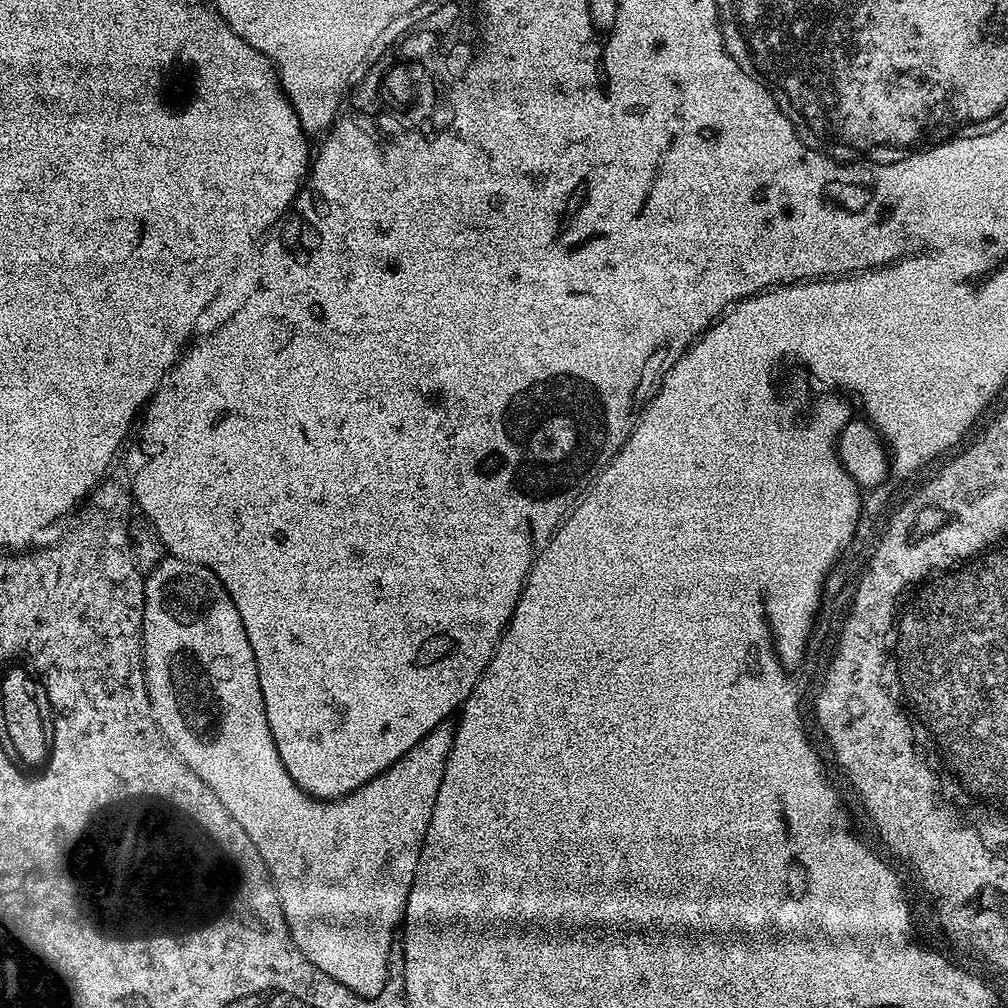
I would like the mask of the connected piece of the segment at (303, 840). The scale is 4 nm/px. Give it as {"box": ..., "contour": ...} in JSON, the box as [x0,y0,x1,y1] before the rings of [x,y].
{"box":[142,554,454,998],"contour":[[[171,554],[165,555],[161,560],[157,560],[156,564],[153,565],[147,575],[144,576],[144,630],[142,635],[144,638],[144,677],[146,678],[148,697],[150,698],[150,706],[152,707],[154,718],[156,719],[156,725],[160,728],[160,732],[164,736],[164,739],[167,740],[169,748],[179,756],[180,761],[183,762],[183,764],[190,766],[190,770],[194,770],[194,774],[198,774],[198,778],[202,778],[202,782],[206,782],[206,786],[210,786],[210,790],[214,790],[214,794],[222,802],[222,806],[226,806],[228,813],[235,818],[237,829],[243,832],[244,835],[249,836],[254,842],[258,854],[262,854],[264,864],[268,868],[269,874],[272,875],[272,883],[276,886],[276,893],[280,896],[280,905],[284,911],[284,917],[288,923],[288,929],[292,935],[292,940],[298,946],[298,950],[302,950],[304,957],[314,966],[318,966],[318,970],[322,970],[322,974],[334,978],[334,982],[346,986],[354,994],[358,994],[365,998],[377,996],[378,993],[384,989],[384,985],[387,984],[390,975],[390,963],[388,964],[388,959],[392,956],[392,939],[394,939],[395,936],[397,939],[398,929],[401,927],[404,918],[406,902],[410,898],[410,886],[414,882],[414,874],[418,870],[418,862],[420,861],[420,855],[424,849],[424,839],[428,833],[430,818],[434,814],[434,802],[438,798],[438,790],[442,786],[442,778],[446,774],[446,762],[448,761],[448,755],[452,749],[452,737],[454,735],[453,725],[445,722],[439,724],[434,730],[430,730],[430,734],[426,734],[426,738],[422,738],[422,742],[418,742],[418,746],[414,746],[401,760],[391,764],[391,766],[389,766],[382,774],[378,774],[373,780],[366,782],[361,788],[351,792],[349,796],[342,796],[338,800],[317,800],[316,797],[309,796],[307,792],[303,792],[303,790],[295,784],[290,778],[290,774],[286,770],[282,758],[278,754],[278,746],[274,742],[274,734],[271,733],[270,722],[266,716],[266,706],[264,705],[264,699],[262,698],[262,686],[258,680],[258,666],[254,662],[254,650],[250,650],[250,638],[246,638],[246,626],[242,626],[242,618],[238,614],[238,606],[234,606],[234,602],[230,598],[226,586],[209,570],[209,568],[202,566],[201,564],[195,564],[192,560],[183,560],[178,556],[173,556]]]}

